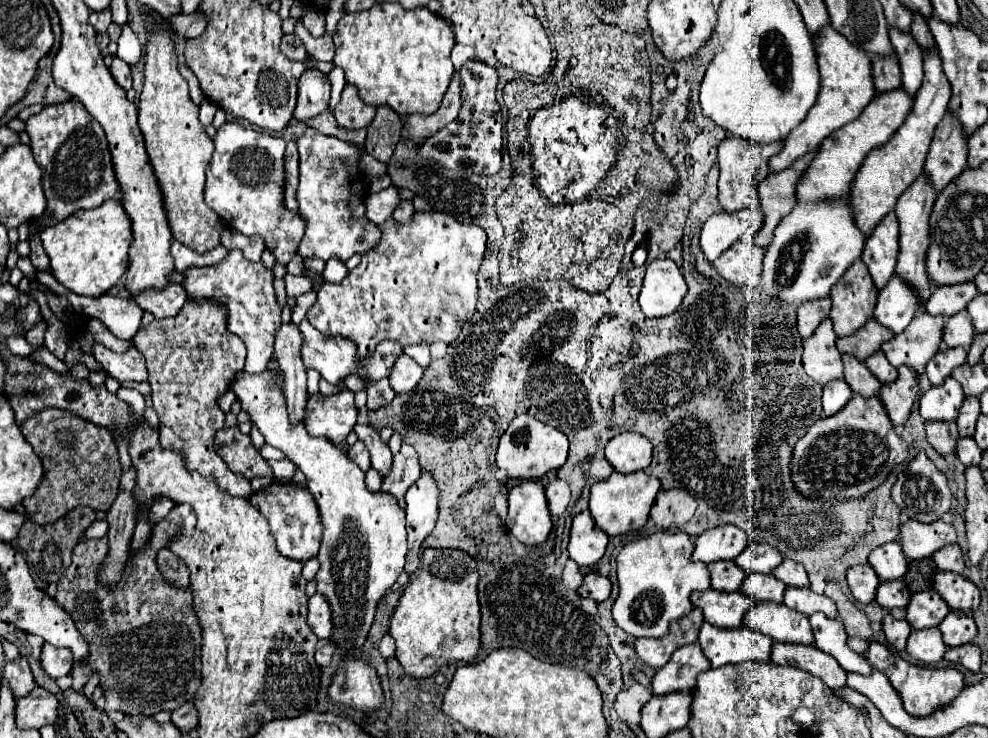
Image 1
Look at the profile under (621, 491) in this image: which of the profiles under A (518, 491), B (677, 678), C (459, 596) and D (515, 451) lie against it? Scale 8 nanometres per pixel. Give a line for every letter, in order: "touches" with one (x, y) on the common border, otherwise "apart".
A: apart
B: apart
C: apart
D: apart

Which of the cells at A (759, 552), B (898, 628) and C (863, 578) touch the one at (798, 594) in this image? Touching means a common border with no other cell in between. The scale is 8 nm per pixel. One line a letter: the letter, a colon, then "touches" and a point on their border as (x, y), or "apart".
A: apart
B: apart
C: apart

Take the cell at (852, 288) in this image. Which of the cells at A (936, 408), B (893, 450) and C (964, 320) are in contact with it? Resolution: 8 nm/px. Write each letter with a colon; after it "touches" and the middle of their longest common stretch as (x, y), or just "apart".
A: apart
B: apart
C: apart

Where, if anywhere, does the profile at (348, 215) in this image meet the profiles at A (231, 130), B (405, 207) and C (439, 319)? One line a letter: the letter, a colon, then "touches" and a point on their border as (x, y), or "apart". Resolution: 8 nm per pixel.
A: touches (304, 229)
B: apart
C: touches (376, 243)

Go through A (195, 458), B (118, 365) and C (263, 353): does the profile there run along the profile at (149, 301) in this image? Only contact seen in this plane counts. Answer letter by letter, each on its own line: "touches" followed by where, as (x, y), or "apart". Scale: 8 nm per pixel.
A: touches (174, 315)
B: apart
C: touches (185, 291)

